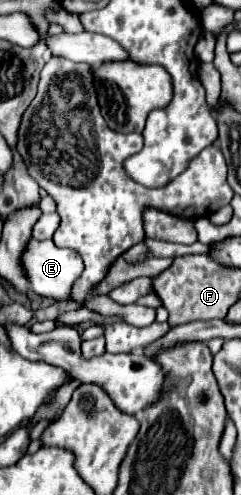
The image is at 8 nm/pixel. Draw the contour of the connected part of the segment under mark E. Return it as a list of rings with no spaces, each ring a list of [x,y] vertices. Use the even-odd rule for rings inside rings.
[[[30,238],[30,242],[26,244],[20,264],[30,282],[30,290],[34,290],[40,296],[54,298],[54,300],[68,300],[74,280],[84,270],[82,258],[74,250],[58,248],[52,240],[34,240],[34,238]]]

